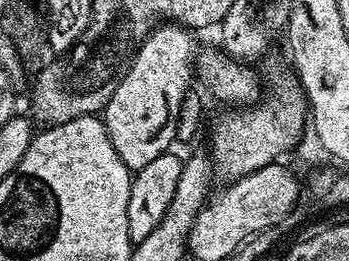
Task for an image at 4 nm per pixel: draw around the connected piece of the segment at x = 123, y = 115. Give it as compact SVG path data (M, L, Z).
M162 22L138 47L130 69L122 75L104 109L104 123L116 154L124 166L137 170L160 154L171 151L177 134L178 116L183 112L186 91L192 84L196 43L189 31L173 22Z

